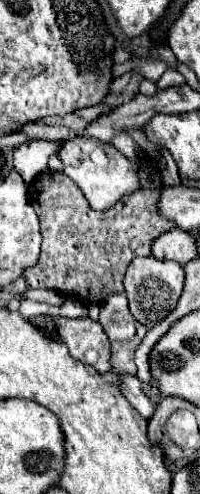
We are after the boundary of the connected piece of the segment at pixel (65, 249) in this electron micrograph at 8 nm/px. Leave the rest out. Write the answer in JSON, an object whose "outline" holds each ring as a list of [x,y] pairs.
{"outline":[[[43,172],[35,178],[35,182],[29,186],[29,200],[39,216],[41,222],[41,236],[43,236],[43,246],[41,246],[41,258],[35,266],[31,266],[25,272],[25,278],[31,288],[51,288],[67,296],[77,296],[85,302],[105,302],[111,294],[123,292],[123,276],[127,266],[131,264],[133,258],[137,256],[149,256],[151,254],[151,242],[159,238],[163,232],[173,230],[175,222],[169,218],[163,218],[157,212],[157,202],[159,202],[159,190],[143,190],[139,188],[137,192],[125,196],[119,200],[113,208],[95,212],[89,202],[85,200],[83,192],[79,186],[65,176],[63,172]]]}

